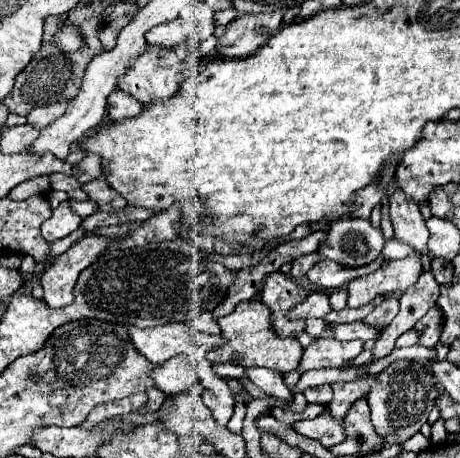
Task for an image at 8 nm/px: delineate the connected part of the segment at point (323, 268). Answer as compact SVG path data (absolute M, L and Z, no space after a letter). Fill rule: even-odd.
M378 258L376 262L360 266L360 268L344 268L332 260L320 260L320 262L316 262L316 266L312 266L312 270L308 270L306 280L318 288L336 290L336 288L346 286L350 280L376 270L382 262L384 262L384 258Z

